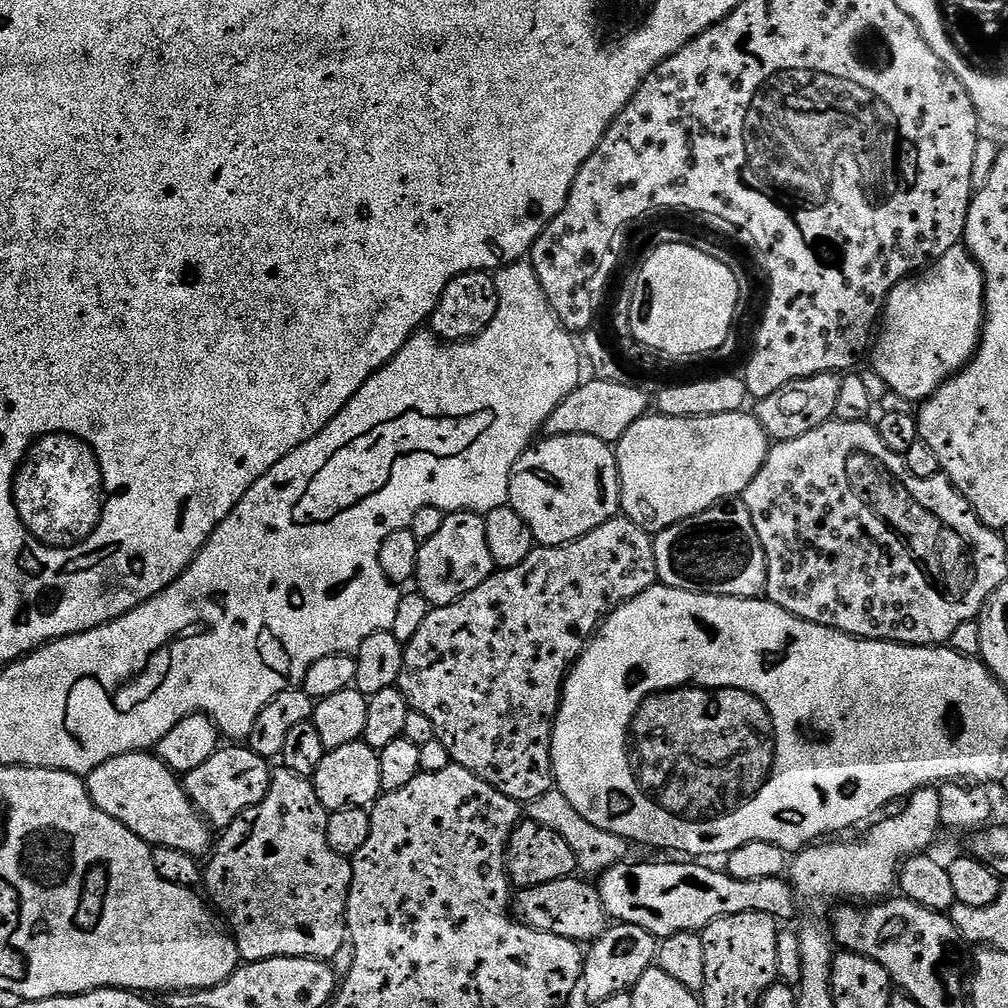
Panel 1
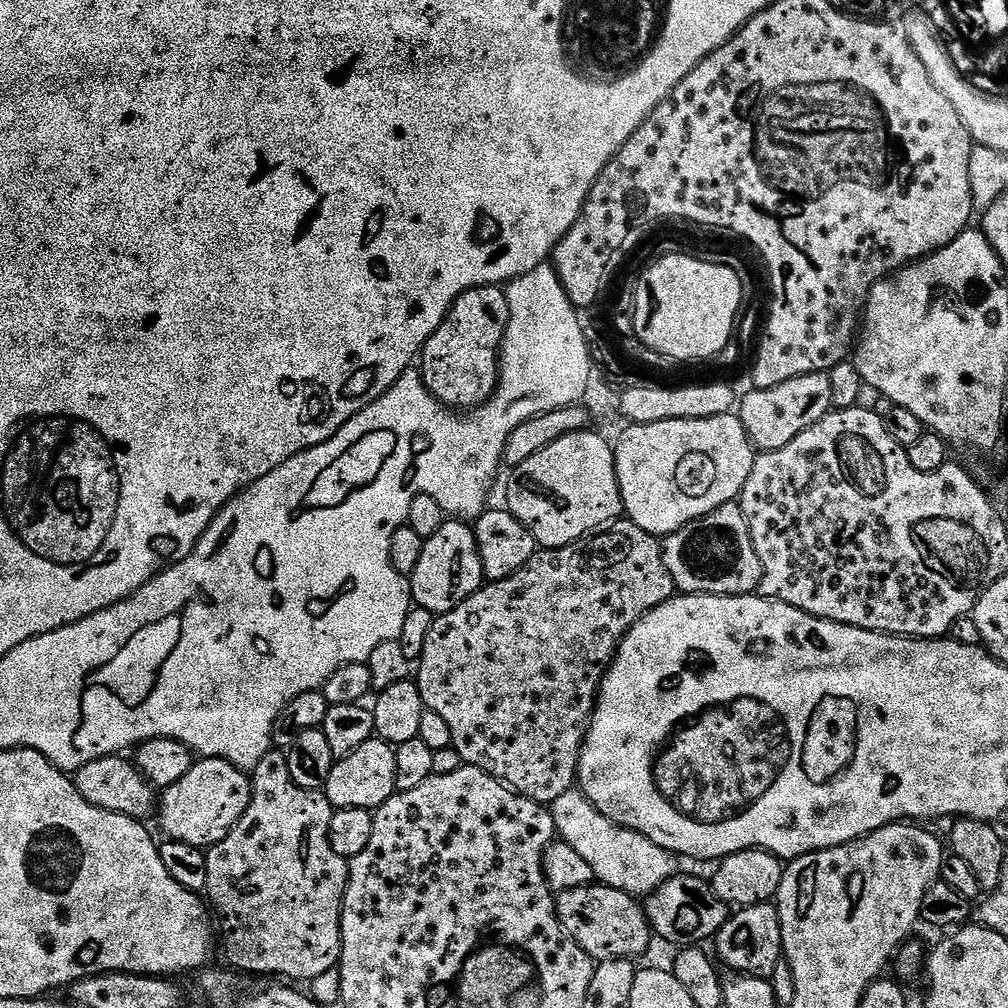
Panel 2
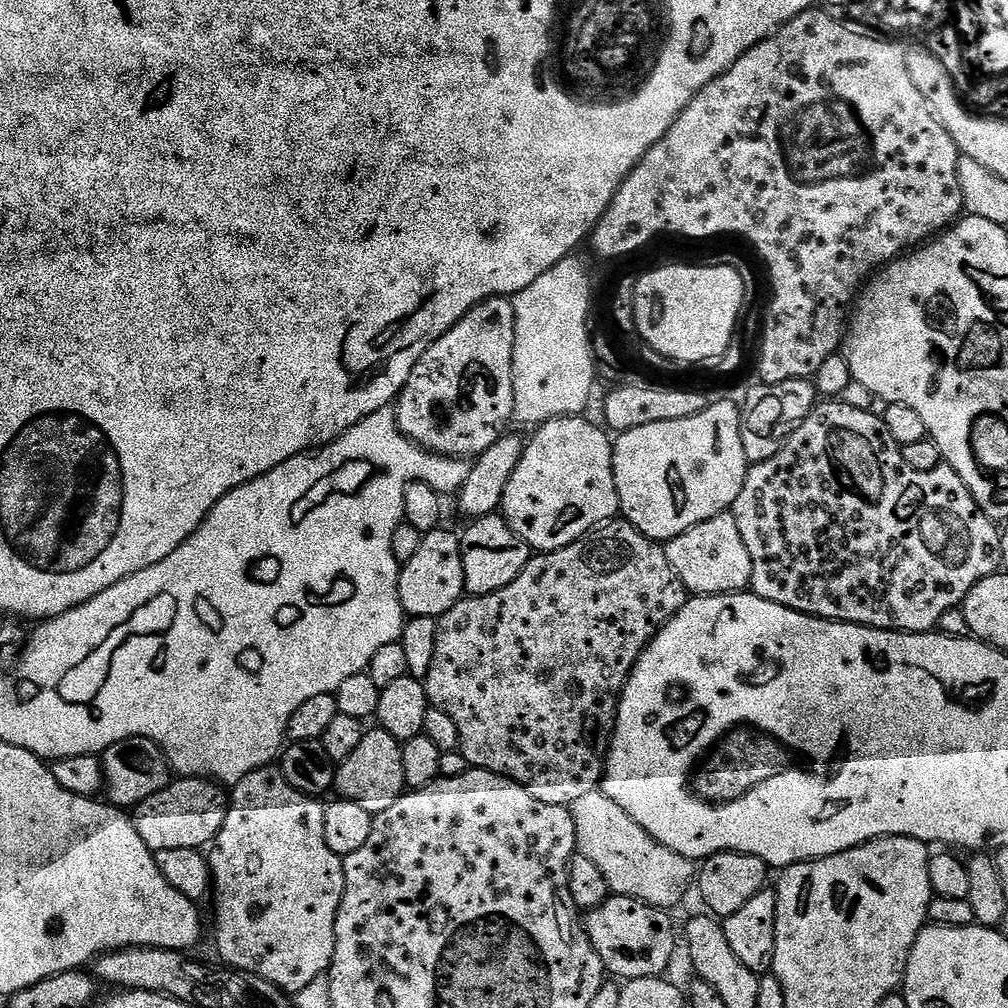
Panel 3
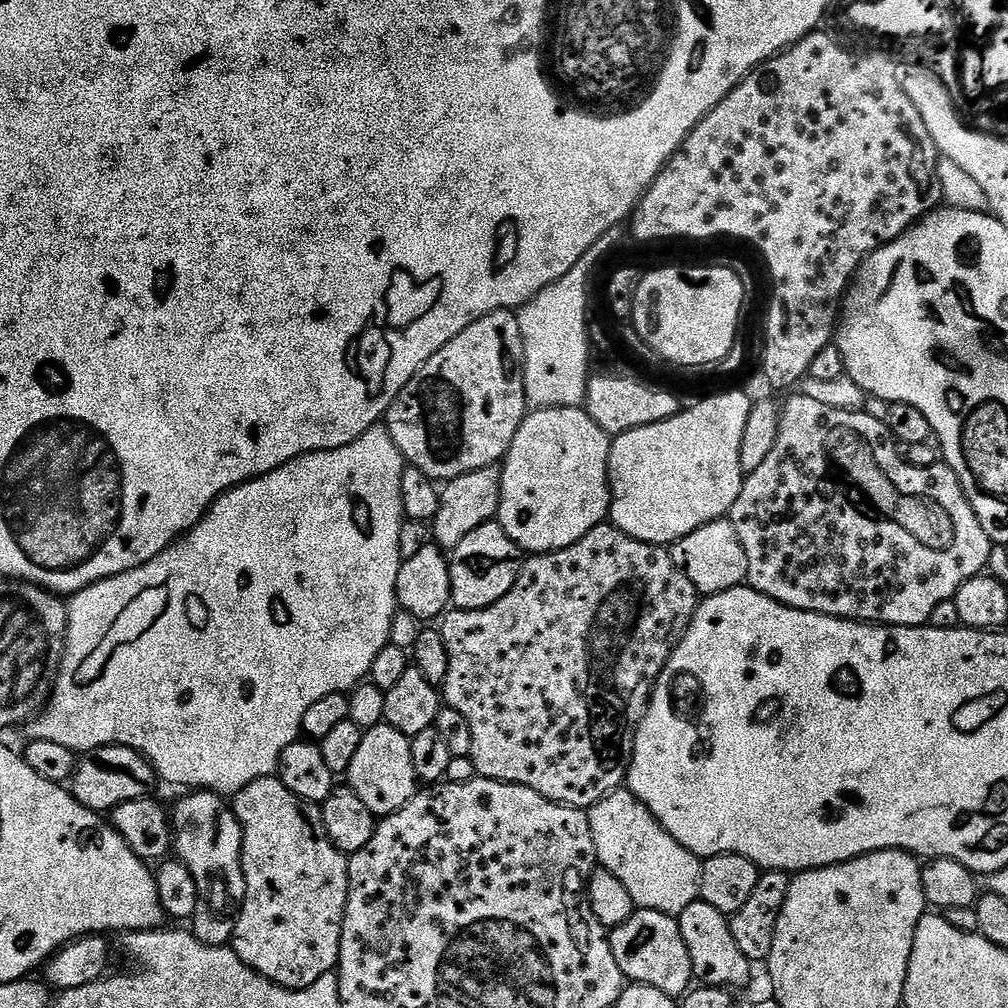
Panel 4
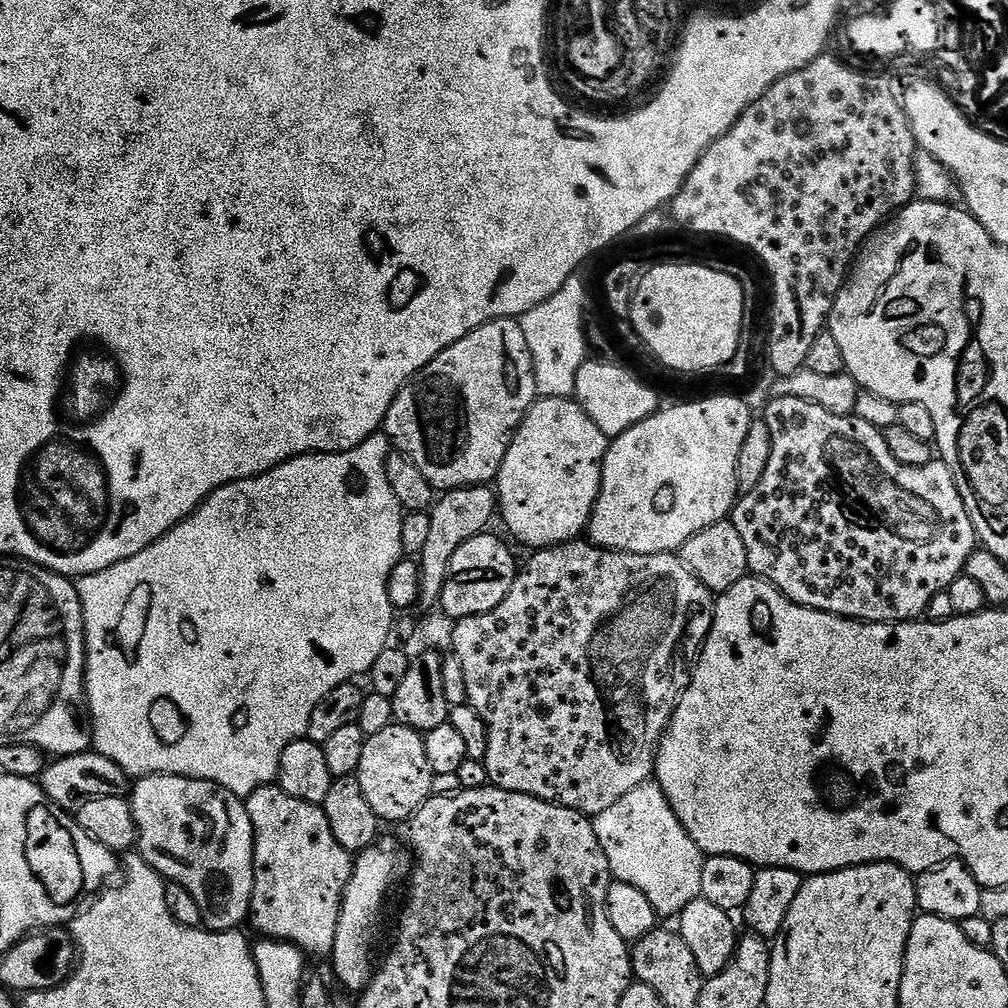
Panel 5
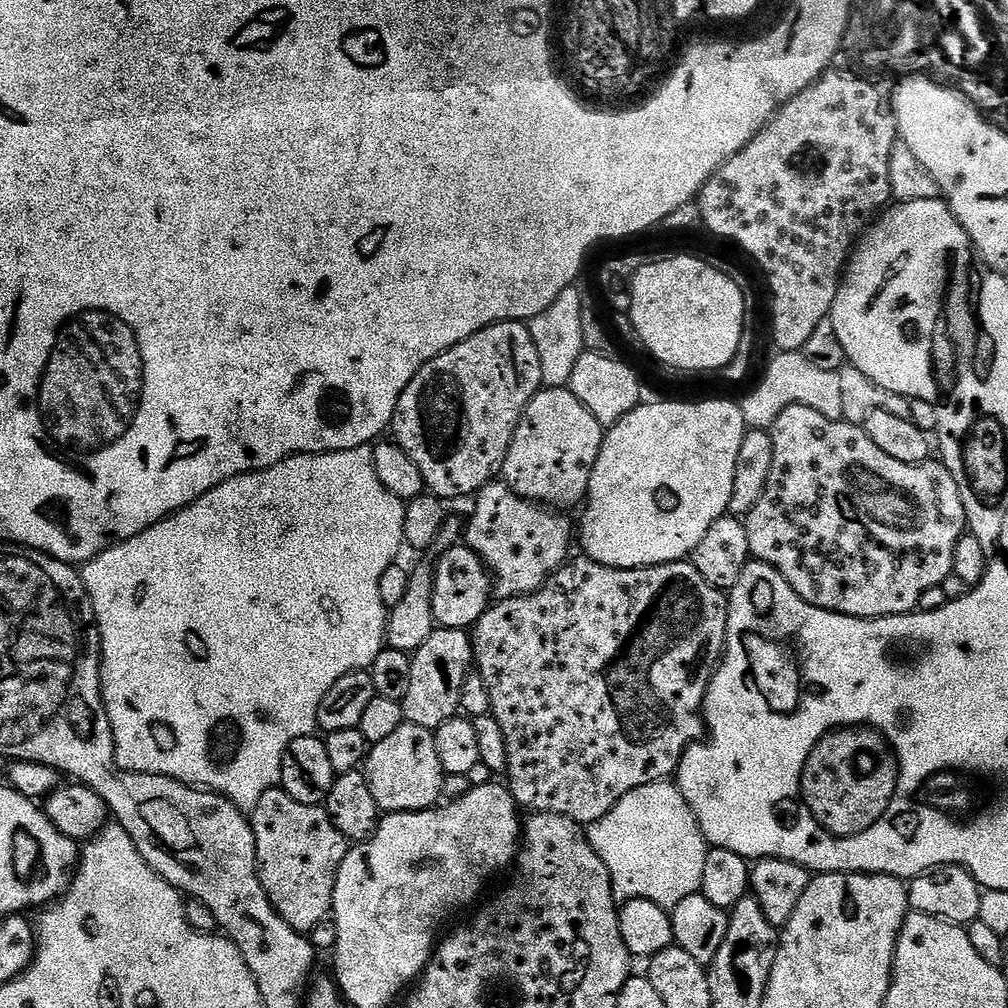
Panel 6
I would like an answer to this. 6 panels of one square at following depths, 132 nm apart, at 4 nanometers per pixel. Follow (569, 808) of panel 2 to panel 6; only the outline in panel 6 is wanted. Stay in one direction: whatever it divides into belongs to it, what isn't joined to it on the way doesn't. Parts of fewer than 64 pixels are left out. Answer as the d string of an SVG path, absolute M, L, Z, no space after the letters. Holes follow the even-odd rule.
M672 782L630 790L601 820L587 825L586 839L606 866L617 901L646 898L671 906L700 892L702 866L710 847L686 798Z

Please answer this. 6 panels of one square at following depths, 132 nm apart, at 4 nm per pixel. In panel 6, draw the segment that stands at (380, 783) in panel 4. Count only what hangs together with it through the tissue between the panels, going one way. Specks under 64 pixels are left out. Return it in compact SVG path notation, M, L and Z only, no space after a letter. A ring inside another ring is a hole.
M407 722L394 730L390 738L371 747L362 771L368 780L377 809L384 814L429 811L437 803L435 800L439 798L446 783L442 762L438 762L438 752L434 750L433 733Z

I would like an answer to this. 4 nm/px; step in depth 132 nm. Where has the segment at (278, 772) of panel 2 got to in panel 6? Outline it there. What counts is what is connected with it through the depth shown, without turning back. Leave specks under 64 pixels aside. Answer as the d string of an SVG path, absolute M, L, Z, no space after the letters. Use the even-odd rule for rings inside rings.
M279 787L271 788L258 806L251 809L250 823L256 839L256 873L266 898L294 931L308 934L311 928L331 917L334 886L339 867L350 849L349 840L332 825L332 819L323 807L294 802L294 798L287 796Z

